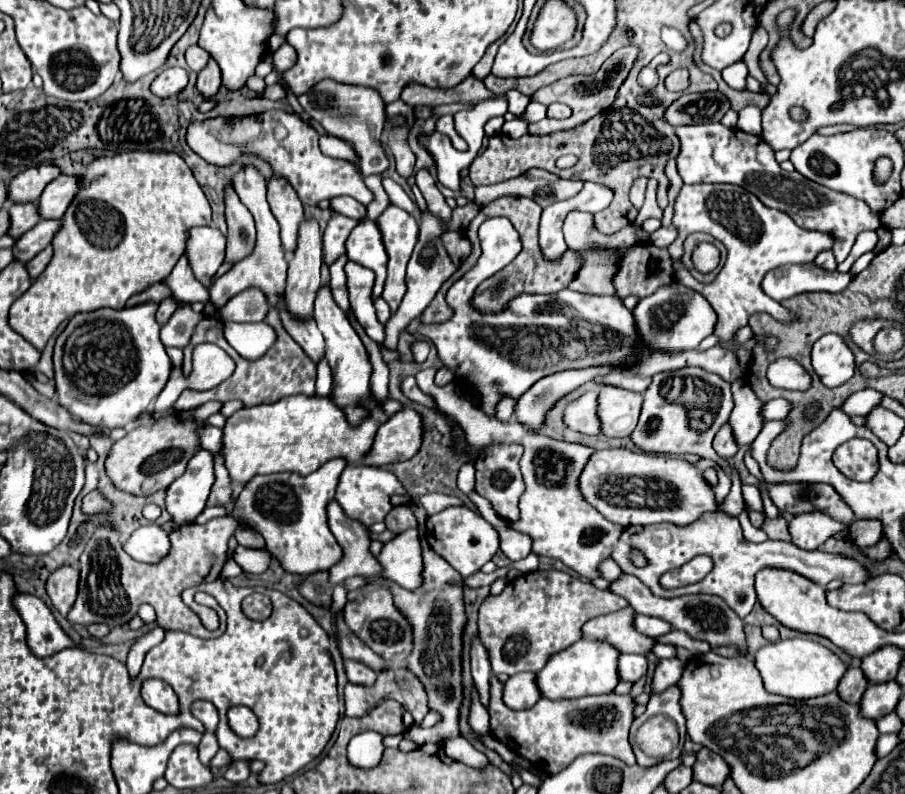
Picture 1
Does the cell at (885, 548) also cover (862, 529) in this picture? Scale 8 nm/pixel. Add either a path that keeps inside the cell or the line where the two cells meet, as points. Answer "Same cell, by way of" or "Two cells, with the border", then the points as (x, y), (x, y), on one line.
Two cells, with the border (859, 548), (872, 548), (873, 546), (876, 546), (884, 537)

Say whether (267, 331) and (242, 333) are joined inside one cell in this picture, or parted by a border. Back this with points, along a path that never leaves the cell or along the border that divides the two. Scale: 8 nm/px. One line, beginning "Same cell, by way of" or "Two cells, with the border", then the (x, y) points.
Same cell, by way of (254, 335)

